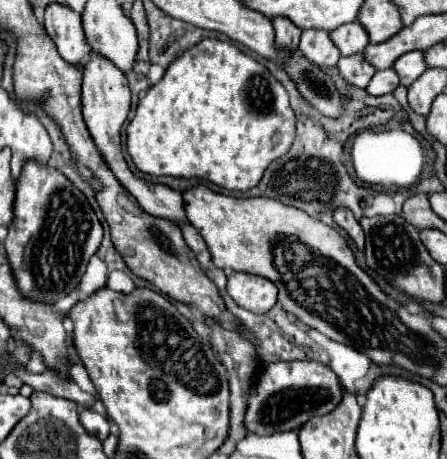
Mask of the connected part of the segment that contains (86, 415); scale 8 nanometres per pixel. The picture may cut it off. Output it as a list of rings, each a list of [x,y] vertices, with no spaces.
[[[83,410],[81,412],[81,424],[85,426],[85,430],[89,434],[99,438],[101,442],[109,436],[109,422],[103,416],[99,416],[97,412],[93,412],[93,410]]]

